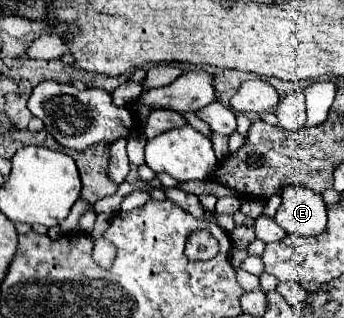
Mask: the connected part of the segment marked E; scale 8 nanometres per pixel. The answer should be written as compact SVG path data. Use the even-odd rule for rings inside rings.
M284 186L282 204L274 220L288 234L322 234L322 230L326 230L326 204L322 200L322 194L312 192L304 186Z

